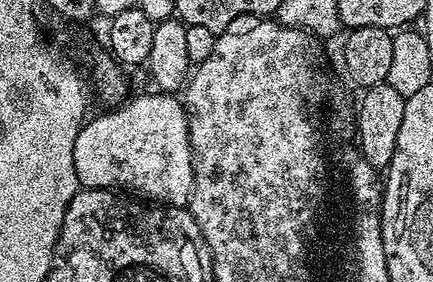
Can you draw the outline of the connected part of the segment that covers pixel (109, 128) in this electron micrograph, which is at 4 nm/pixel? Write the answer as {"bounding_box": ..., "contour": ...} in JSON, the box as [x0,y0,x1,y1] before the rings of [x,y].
{"bounding_box":[73,94,195,205],"contour":[[[154,94],[155,96],[139,96],[128,99],[122,106],[116,107],[114,110],[107,110],[104,116],[92,115],[90,119],[84,123],[83,127],[79,129],[77,134],[77,142],[73,146],[73,166],[75,173],[79,179],[80,185],[85,188],[110,188],[112,190],[127,190],[123,188],[132,188],[140,197],[146,198],[151,202],[162,202],[164,205],[169,204],[183,204],[186,205],[191,198],[191,191],[193,190],[193,178],[195,171],[193,170],[193,162],[191,161],[191,143],[189,142],[189,134],[187,133],[187,113],[184,105],[175,101],[176,97],[171,94]]]}

